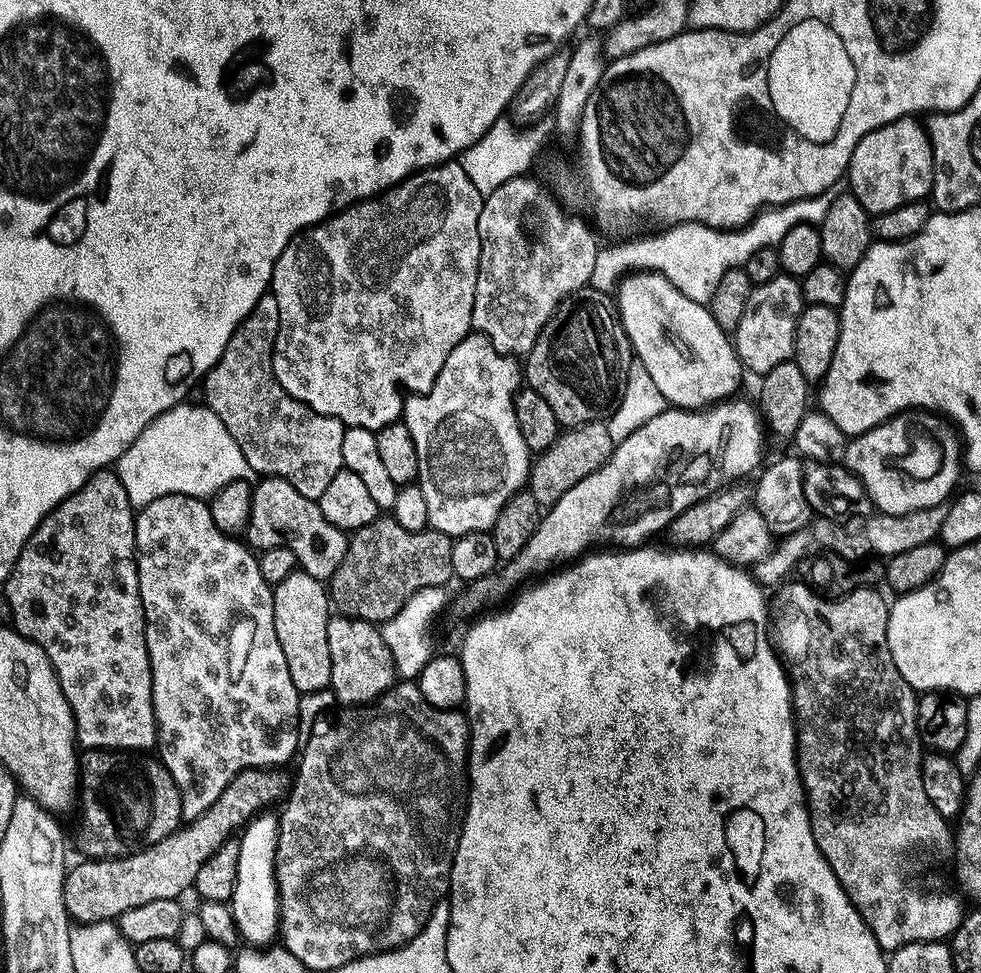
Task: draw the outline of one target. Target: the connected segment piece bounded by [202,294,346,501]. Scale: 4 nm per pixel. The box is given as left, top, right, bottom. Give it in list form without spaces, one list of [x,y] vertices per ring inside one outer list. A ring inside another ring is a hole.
[[[265,294],[258,298],[254,310],[250,310],[250,314],[234,330],[230,342],[226,342],[226,350],[222,350],[222,358],[218,358],[216,365],[204,377],[202,400],[206,407],[218,414],[218,418],[222,418],[222,426],[226,426],[226,430],[230,430],[230,438],[238,442],[253,473],[261,477],[282,478],[290,482],[290,486],[294,486],[298,494],[319,501],[321,494],[326,491],[326,486],[330,486],[334,474],[338,474],[344,467],[342,438],[346,426],[338,418],[330,418],[326,414],[310,410],[310,406],[298,402],[290,394],[286,394],[286,390],[282,390],[272,369],[272,355],[279,329],[278,298]]]

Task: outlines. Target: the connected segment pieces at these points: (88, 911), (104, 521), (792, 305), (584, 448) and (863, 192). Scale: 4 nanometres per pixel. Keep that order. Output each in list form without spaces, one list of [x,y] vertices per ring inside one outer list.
[[[279,767],[270,768],[243,768],[238,775],[214,798],[214,802],[198,818],[187,821],[176,829],[174,834],[162,838],[162,842],[154,842],[154,846],[141,848],[139,852],[131,852],[129,856],[114,856],[111,858],[84,858],[81,864],[67,869],[64,877],[64,905],[69,917],[76,924],[93,924],[103,920],[115,921],[124,911],[134,907],[144,906],[146,902],[159,899],[172,899],[182,897],[184,891],[191,889],[198,878],[198,870],[202,870],[202,862],[210,858],[227,840],[233,839],[237,830],[252,819],[253,816],[271,809],[271,804],[279,805],[290,791],[290,776]]]
[[[115,470],[95,472],[86,483],[74,494],[52,511],[43,522],[36,527],[34,534],[26,542],[18,562],[12,567],[12,573],[3,581],[2,590],[10,602],[12,611],[11,627],[21,636],[34,641],[50,658],[57,680],[61,684],[62,694],[69,703],[76,723],[76,743],[84,750],[152,750],[157,747],[156,719],[152,705],[152,667],[150,654],[146,650],[146,634],[144,633],[144,611],[142,598],[138,590],[138,570],[136,569],[136,517],[130,498],[126,498],[126,486],[118,478]]]
[[[779,274],[765,284],[753,287],[746,302],[746,314],[738,322],[734,333],[734,347],[741,365],[755,374],[774,370],[778,362],[793,359],[794,338],[798,318],[805,310],[804,295],[800,289],[800,280],[795,276]]]
[[[604,420],[565,427],[556,441],[531,461],[527,491],[534,494],[541,509],[549,509],[562,498],[566,490],[602,467],[611,458],[613,447],[614,441],[610,438],[610,430]]]
[[[903,116],[894,122],[884,124],[878,130],[866,134],[858,146],[854,146],[854,154],[848,163],[846,184],[852,195],[862,202],[862,206],[870,214],[894,210],[903,204],[909,204],[915,200],[923,200],[931,193],[932,179],[934,178],[934,154],[930,146],[928,129],[919,119],[912,116]]]

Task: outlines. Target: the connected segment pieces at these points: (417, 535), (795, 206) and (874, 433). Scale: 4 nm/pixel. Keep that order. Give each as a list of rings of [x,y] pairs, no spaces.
[[[377,515],[374,522],[355,529],[348,537],[346,558],[342,558],[330,581],[330,600],[335,611],[381,626],[390,618],[394,618],[416,591],[422,590],[423,587],[442,587],[453,579],[450,566],[452,542],[453,537],[444,532],[405,530],[398,526],[398,522],[392,519],[391,515]]]
[[[829,190],[805,200],[783,204],[781,208],[767,209],[758,213],[743,228],[725,230],[708,228],[705,224],[673,224],[660,230],[664,232],[657,236],[644,236],[641,240],[628,240],[625,244],[612,244],[609,248],[601,247],[595,259],[591,287],[599,292],[611,293],[625,276],[633,272],[657,272],[674,282],[674,286],[678,286],[686,298],[699,304],[708,304],[718,282],[722,282],[731,268],[744,266],[747,259],[763,247],[771,248],[780,244],[782,237],[794,226],[820,225],[836,195],[835,191]]]
[[[909,410],[882,421],[861,436],[851,437],[844,450],[843,463],[848,471],[860,479],[873,505],[880,512],[906,514],[910,510],[944,504],[957,491],[956,483],[960,480],[962,469],[962,444],[957,429],[944,416],[933,411]]]

